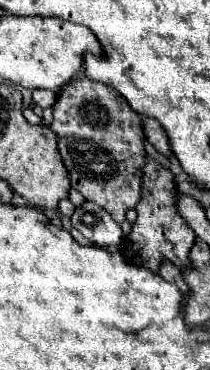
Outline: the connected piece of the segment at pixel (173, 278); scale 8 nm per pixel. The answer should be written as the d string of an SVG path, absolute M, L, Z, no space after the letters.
M163 260L163 264L159 266L159 276L161 276L163 280L167 280L167 282L177 284L177 286L183 290L183 294L187 296L187 284L185 284L185 280L183 280L183 276L181 276L181 270L175 268L175 264L171 266L169 260Z

